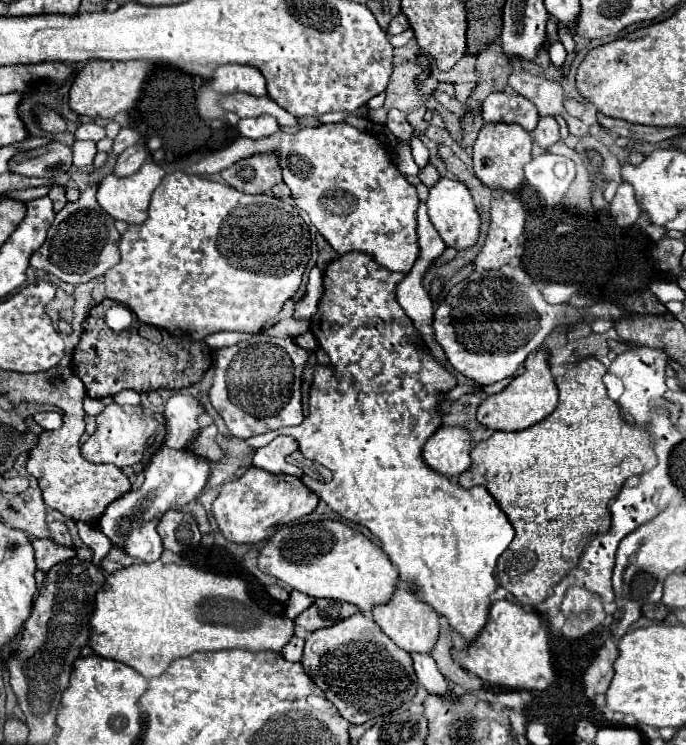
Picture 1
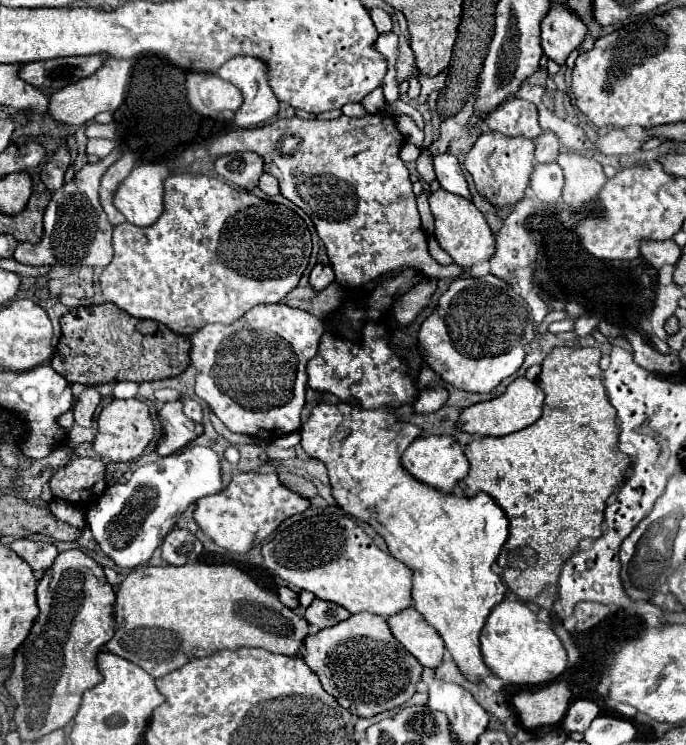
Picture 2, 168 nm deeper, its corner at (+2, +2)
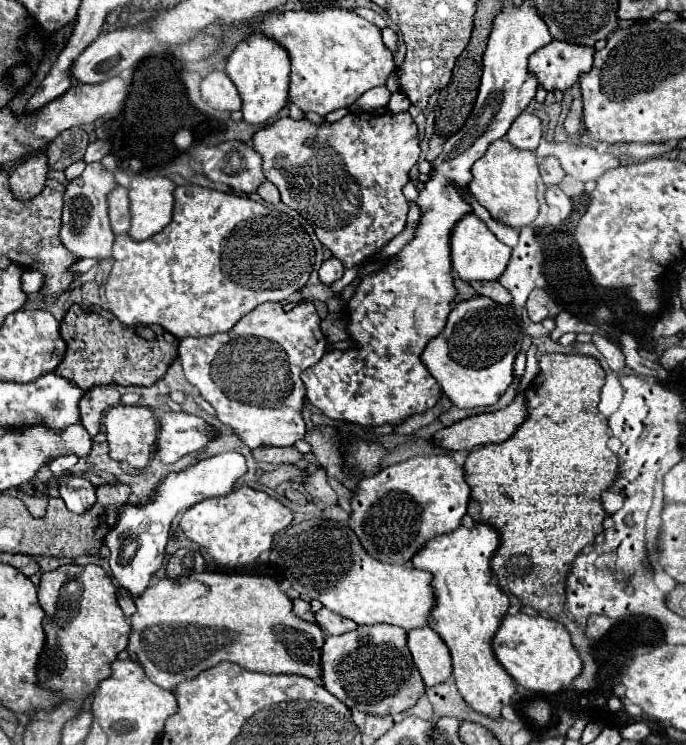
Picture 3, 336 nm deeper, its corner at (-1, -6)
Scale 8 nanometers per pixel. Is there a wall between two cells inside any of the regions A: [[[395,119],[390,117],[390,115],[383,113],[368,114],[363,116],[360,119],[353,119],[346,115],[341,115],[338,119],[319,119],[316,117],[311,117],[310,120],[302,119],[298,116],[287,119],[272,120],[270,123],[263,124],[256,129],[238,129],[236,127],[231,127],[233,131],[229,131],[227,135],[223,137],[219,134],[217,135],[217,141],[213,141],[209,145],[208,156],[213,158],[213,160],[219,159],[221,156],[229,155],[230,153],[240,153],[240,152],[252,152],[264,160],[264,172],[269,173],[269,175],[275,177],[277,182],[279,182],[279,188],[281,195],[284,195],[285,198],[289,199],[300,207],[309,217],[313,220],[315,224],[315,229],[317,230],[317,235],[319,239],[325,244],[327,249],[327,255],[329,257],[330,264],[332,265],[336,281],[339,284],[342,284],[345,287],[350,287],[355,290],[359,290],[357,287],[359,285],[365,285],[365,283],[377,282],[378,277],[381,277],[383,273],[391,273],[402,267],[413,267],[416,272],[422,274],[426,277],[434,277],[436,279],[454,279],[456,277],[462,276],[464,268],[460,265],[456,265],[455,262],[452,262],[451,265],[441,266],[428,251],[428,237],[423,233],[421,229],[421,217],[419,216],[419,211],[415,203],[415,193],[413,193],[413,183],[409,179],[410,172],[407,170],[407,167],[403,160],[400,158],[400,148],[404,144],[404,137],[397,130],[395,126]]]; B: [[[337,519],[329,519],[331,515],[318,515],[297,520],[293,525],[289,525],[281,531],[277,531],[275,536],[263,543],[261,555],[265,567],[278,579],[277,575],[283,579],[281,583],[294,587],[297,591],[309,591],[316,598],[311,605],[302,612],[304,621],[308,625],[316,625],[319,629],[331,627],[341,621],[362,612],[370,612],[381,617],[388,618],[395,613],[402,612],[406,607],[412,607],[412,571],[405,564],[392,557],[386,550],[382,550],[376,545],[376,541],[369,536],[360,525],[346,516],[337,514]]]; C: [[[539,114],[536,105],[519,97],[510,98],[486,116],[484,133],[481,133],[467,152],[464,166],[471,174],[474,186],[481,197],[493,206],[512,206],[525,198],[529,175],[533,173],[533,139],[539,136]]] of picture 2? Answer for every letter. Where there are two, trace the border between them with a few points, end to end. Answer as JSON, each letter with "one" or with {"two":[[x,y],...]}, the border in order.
{"A":"one","B":{"two":[[315,598],[336,602],[351,614]]},"C":{"two":[[485,129],[498,130],[509,136],[528,136],[532,139]]}}

